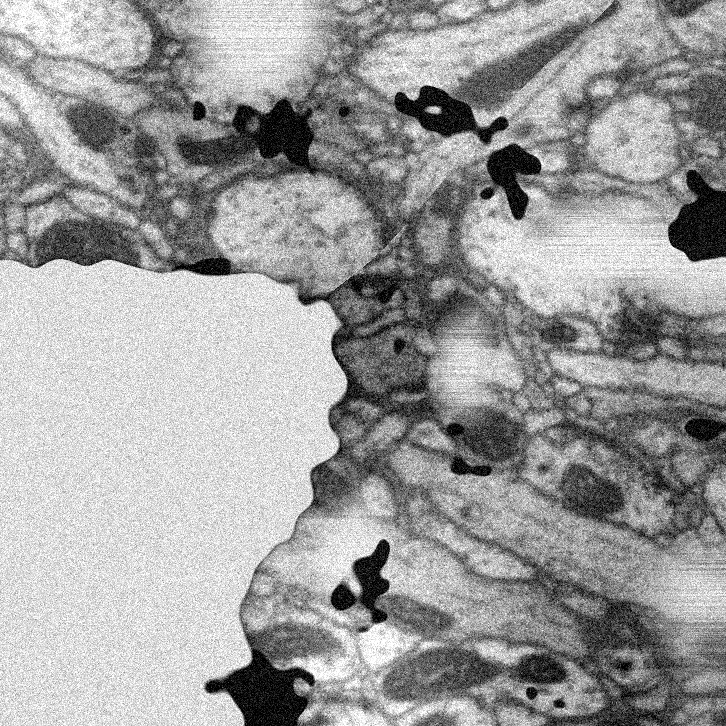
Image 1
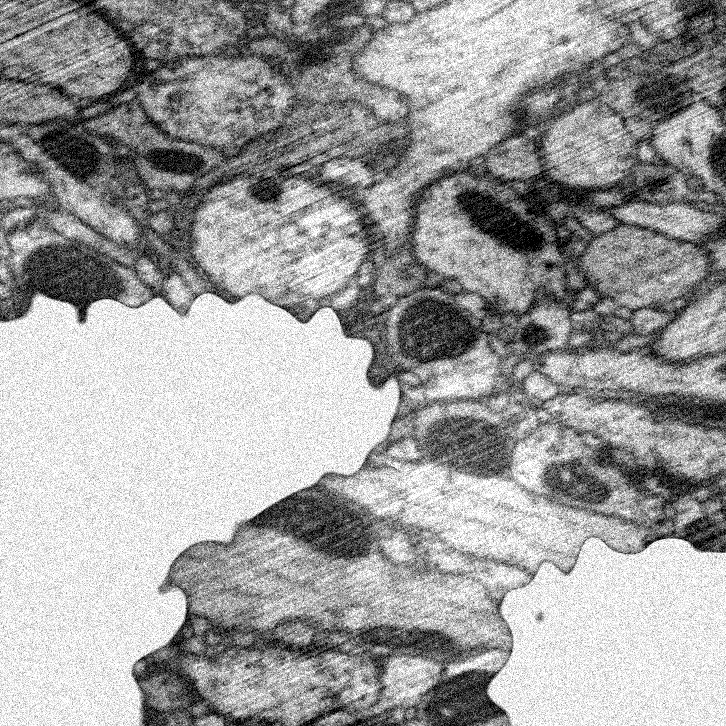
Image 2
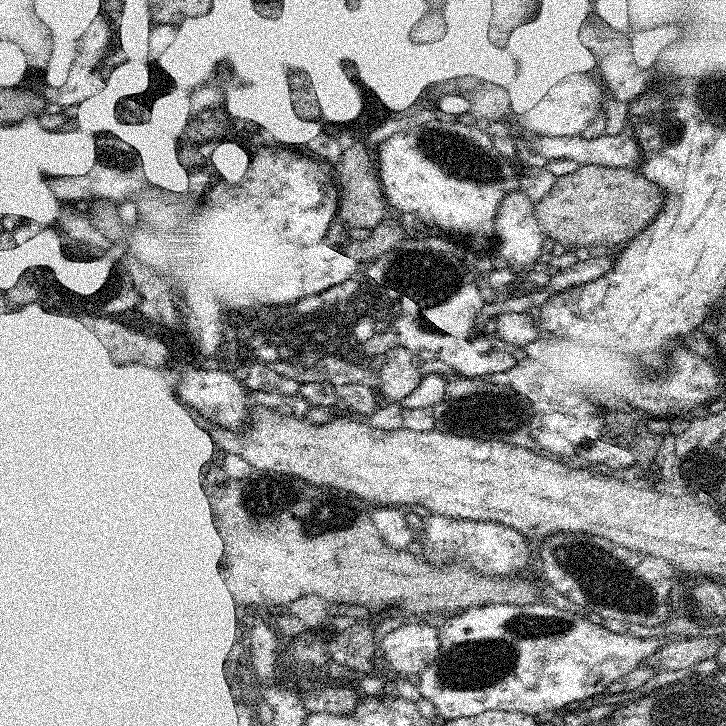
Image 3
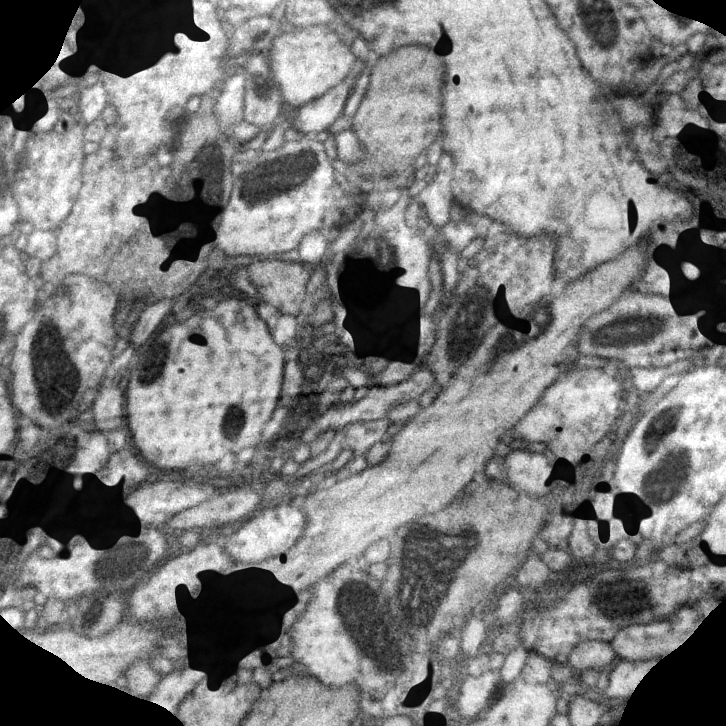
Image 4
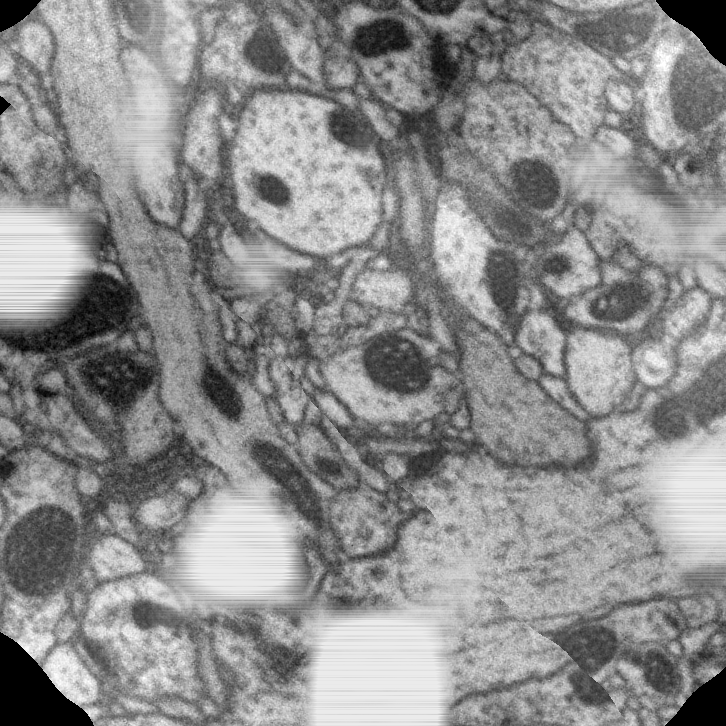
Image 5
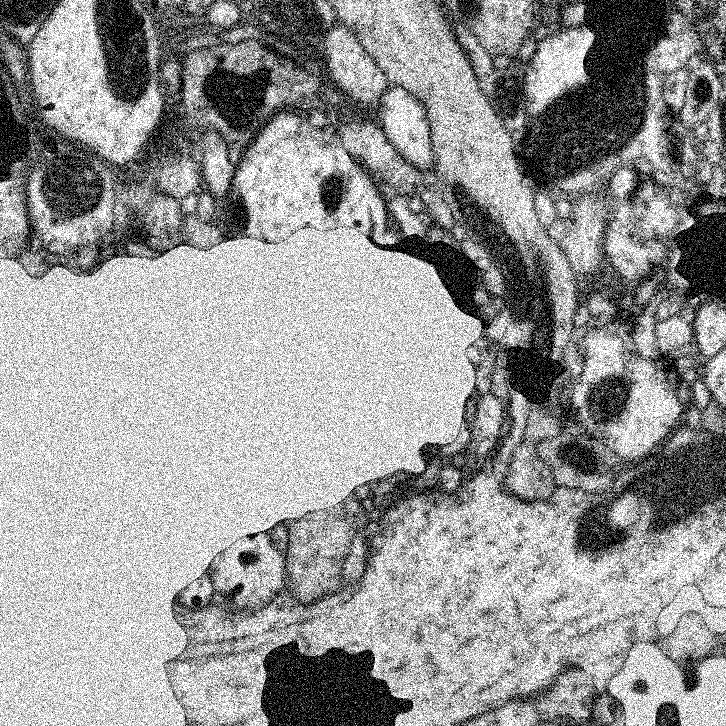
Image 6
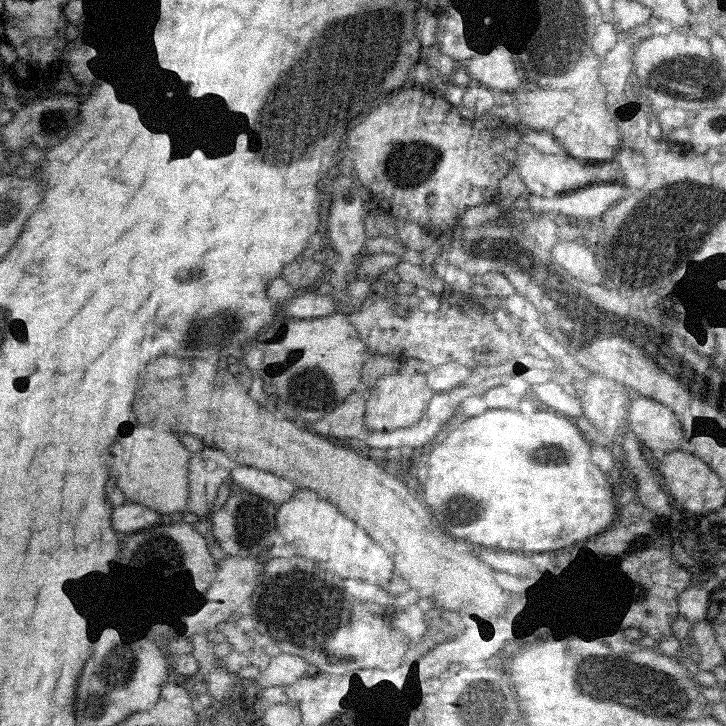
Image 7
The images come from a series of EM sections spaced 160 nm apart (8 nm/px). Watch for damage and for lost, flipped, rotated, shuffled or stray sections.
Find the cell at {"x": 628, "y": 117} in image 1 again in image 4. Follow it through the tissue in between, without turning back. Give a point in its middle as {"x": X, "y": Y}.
{"x": 308, "y": 62}

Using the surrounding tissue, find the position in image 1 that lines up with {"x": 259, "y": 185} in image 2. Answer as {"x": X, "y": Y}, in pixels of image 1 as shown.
{"x": 275, "y": 180}

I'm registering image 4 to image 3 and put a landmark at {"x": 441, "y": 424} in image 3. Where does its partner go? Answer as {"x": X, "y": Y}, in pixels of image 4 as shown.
{"x": 457, "y": 358}

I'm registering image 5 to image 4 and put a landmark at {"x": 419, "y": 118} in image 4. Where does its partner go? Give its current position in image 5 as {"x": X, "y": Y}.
{"x": 526, "y": 454}

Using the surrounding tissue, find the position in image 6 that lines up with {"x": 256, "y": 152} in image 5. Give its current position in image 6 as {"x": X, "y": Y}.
{"x": 317, "y": 168}

